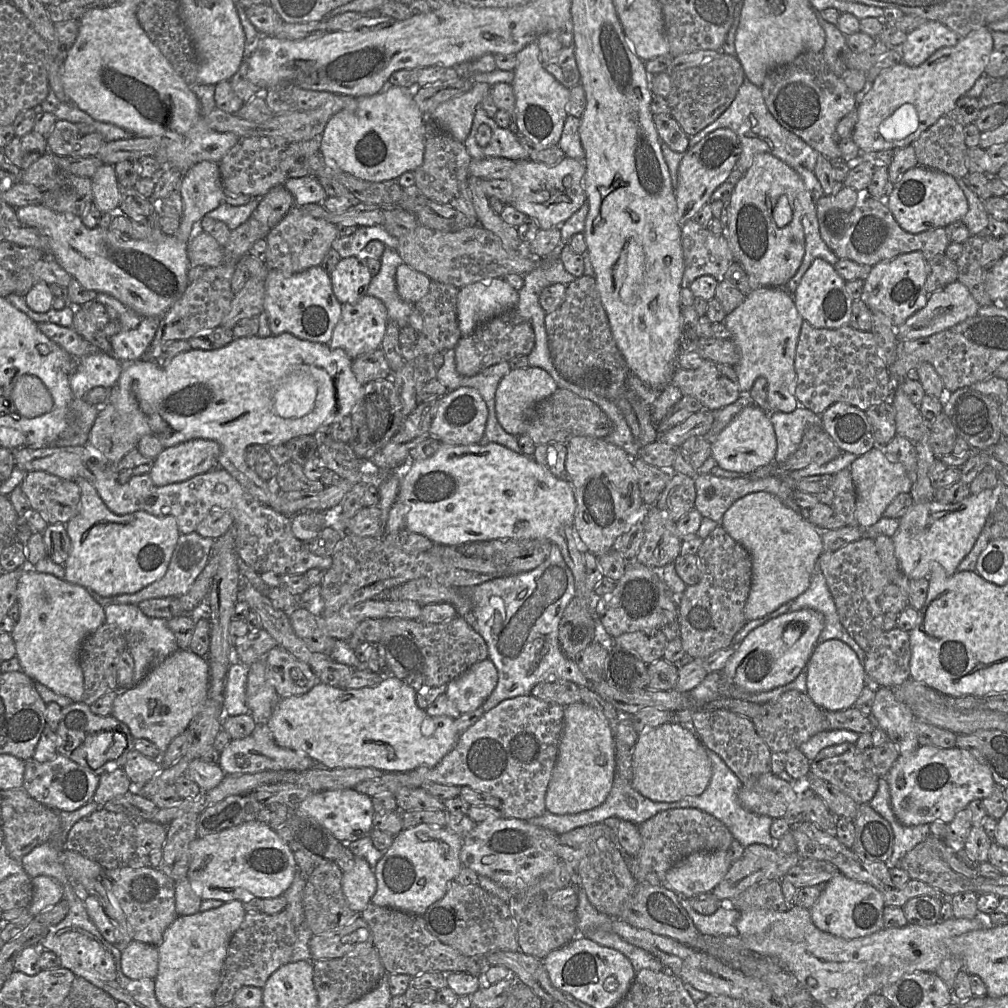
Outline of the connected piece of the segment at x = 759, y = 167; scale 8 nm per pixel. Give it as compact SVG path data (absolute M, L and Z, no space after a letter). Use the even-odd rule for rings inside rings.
M769 153L754 157L751 167L736 184L730 197L730 216L725 236L735 261L739 262L749 276L750 288L786 287L788 281L798 271L805 254L805 234L802 224L802 197L804 182L800 175L786 163ZM781 195L787 195L792 206L792 219L784 227L779 227L772 218L772 210Z

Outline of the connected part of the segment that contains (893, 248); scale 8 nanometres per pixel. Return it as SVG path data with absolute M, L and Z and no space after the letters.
M858 192L858 200L850 212L844 212L834 205L834 195L823 195L817 202L817 217L822 239L840 258L847 258L859 264L874 266L900 254L919 251L928 261L943 254L951 243L945 228L936 228L917 234L903 230L886 206L887 199L877 199Z

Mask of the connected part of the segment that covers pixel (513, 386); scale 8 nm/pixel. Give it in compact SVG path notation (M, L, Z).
M529 366L510 370L499 382L495 394L496 416L502 428L515 436L524 435L528 429L529 410L557 389L554 379L542 368Z

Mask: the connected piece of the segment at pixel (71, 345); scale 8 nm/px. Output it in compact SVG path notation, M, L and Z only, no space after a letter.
M38 323L37 326L45 336L76 359L99 352L94 345L78 335L72 327L63 327L55 323Z

